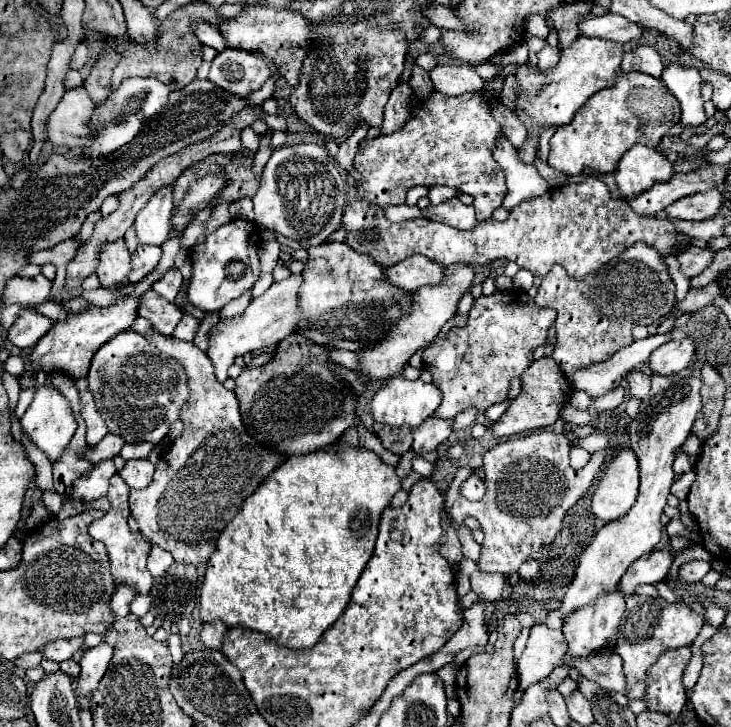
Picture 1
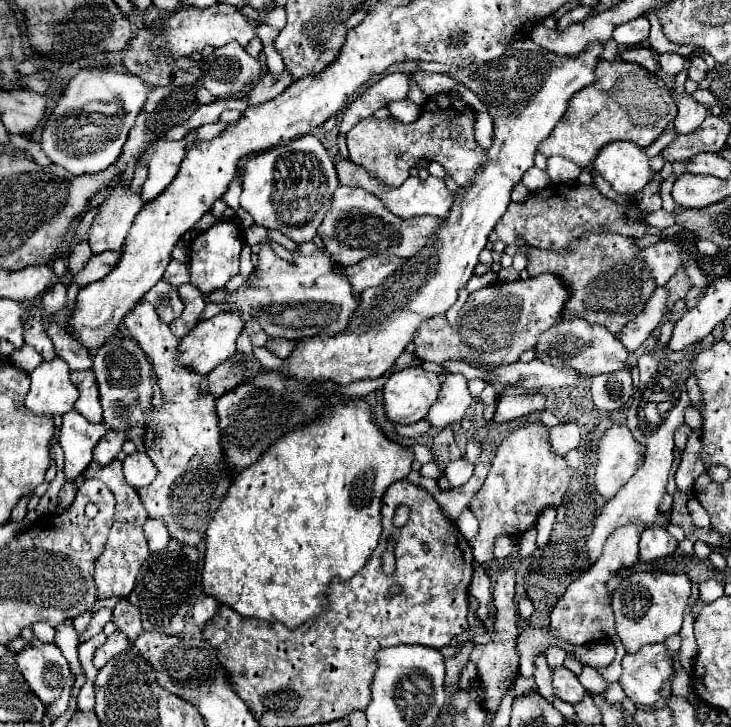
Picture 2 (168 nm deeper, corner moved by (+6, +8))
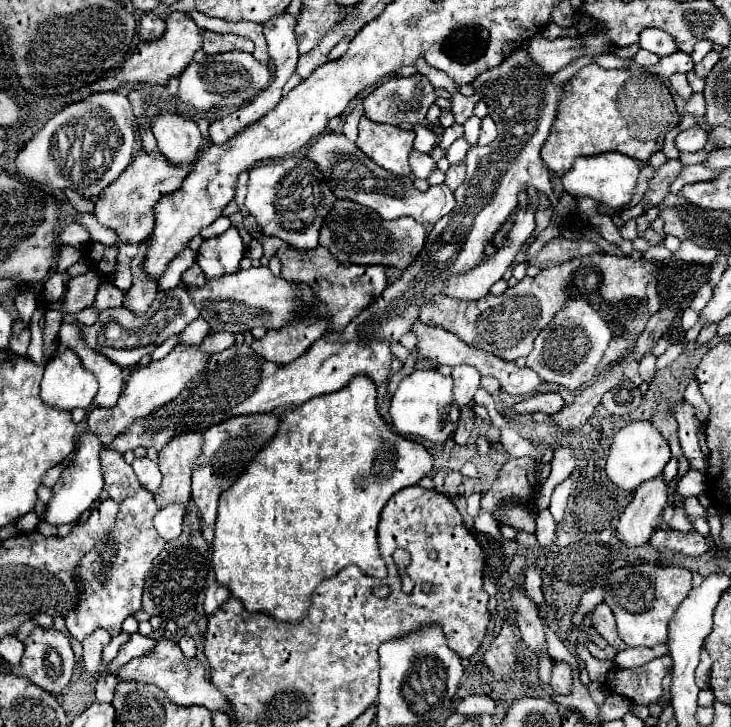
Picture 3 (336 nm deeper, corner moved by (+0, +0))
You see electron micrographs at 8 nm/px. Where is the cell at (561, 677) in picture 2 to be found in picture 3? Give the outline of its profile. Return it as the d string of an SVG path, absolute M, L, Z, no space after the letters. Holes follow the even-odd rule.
M563 661L555 663L551 669L551 681L549 685L553 687L553 693L571 693L571 667Z

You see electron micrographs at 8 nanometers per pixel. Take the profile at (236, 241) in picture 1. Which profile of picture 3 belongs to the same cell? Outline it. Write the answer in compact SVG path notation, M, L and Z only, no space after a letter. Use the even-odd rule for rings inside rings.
M229 227L219 237L205 239L197 251L197 263L207 279L217 279L239 271L239 261L245 255L245 245L235 227Z

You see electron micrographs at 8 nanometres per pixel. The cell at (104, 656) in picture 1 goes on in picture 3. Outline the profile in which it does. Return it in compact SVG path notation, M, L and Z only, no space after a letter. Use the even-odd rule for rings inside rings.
M133 633L131 639L129 639L125 645L121 645L119 655L117 655L117 657L113 659L113 663L109 665L109 673L115 675L121 665L125 665L127 661L131 661L133 657L141 657L141 655L145 655L145 653L151 653L151 649L155 649L155 645L157 645L157 639L145 637L145 635L141 635L141 633Z

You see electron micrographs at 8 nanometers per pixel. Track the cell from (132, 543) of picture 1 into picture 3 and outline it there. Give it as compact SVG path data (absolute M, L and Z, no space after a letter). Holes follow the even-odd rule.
M109 449L101 451L101 469L105 477L105 493L119 505L115 531L111 531L95 551L87 553L75 567L75 581L79 581L79 605L65 617L71 637L85 639L101 623L109 623L109 633L119 635L123 621L141 609L141 593L145 577L153 559L163 551L165 541L155 533L153 517L159 507L153 493L141 487L129 463L125 463L123 453Z

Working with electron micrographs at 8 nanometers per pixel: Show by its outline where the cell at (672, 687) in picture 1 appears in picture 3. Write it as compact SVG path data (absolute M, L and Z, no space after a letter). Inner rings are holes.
M659 657L649 661L647 665L635 667L635 669L611 669L607 673L605 687L621 697L631 699L633 703L647 705L651 701L659 701L661 697L661 681L669 673L671 657Z

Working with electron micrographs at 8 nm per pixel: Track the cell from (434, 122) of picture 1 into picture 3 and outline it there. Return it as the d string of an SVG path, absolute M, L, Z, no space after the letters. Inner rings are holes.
M361 117L357 147L379 167L395 175L411 175L407 157L413 150L414 132L395 125L379 125Z

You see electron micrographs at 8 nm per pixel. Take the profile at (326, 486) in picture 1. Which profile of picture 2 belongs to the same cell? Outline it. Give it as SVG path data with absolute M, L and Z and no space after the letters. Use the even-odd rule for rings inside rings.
M365 401L335 403L319 421L275 441L263 457L245 467L231 485L205 539L203 593L229 605L243 617L279 621L297 629L329 609L327 589L333 579L351 579L369 559L381 535L381 497L389 485L411 471L407 447L389 441L371 421Z

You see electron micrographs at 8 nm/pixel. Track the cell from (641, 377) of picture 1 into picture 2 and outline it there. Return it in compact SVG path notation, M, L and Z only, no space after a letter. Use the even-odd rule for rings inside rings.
M573 319L573 321L563 321L555 323L549 331L545 331L539 337L539 343L535 347L539 353L539 359L557 367L573 367L583 375L601 375L601 373L615 373L621 369L629 369L627 365L627 355L629 351L617 343L617 339L601 325L591 325L583 319Z

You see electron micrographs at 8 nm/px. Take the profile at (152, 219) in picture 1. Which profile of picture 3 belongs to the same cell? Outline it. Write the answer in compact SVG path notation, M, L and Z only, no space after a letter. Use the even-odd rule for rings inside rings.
M161 111L153 121L153 133L161 153L173 165L191 163L197 151L205 145L203 135L193 119L185 119L173 111Z

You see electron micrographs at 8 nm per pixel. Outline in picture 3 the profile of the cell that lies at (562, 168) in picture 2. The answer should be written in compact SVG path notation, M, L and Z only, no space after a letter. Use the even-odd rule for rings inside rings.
M599 153L591 157L577 157L573 167L563 175L563 187L573 197L591 197L597 203L605 203L611 209L627 205L635 193L635 183L639 177L639 165L635 159L621 153Z

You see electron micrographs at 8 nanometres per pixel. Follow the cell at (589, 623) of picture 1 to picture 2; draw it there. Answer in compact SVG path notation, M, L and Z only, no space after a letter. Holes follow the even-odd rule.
M633 523L629 527L621 527L613 533L613 537L607 539L605 549L601 559L589 569L585 571L577 581L573 581L565 595L559 597L559 601L555 603L553 611L551 611L551 625L553 631L571 641L575 645L586 645L593 641L605 641L605 639L613 639L615 637L615 619L613 619L613 609L611 609L611 589L607 587L609 579L613 579L619 571L633 567L633 563L637 563L637 543L639 543L639 535L641 535L643 527L639 523Z

